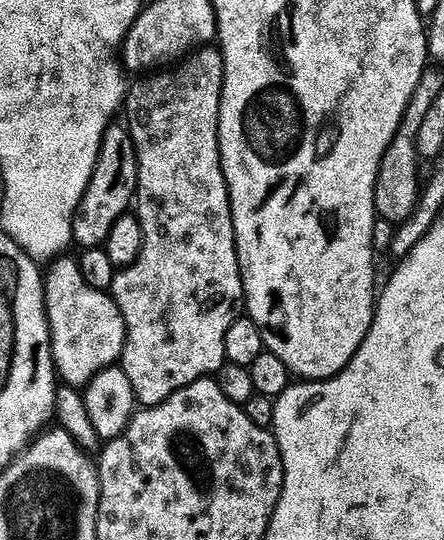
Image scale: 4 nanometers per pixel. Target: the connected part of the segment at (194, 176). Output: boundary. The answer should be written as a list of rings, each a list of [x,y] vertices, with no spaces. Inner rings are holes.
[[[203,46],[189,53],[181,62],[139,79],[142,80],[139,84],[131,83],[124,97],[124,116],[126,112],[127,120],[125,123],[129,127],[130,137],[138,155],[136,215],[142,227],[142,249],[132,264],[125,265],[115,275],[112,295],[126,323],[126,345],[122,351],[120,367],[132,382],[132,390],[135,392],[137,403],[147,408],[155,408],[157,404],[164,403],[181,388],[187,388],[189,384],[197,380],[213,377],[222,369],[223,364],[227,363],[224,338],[228,334],[228,326],[232,326],[232,322],[236,319],[236,313],[239,311],[237,308],[240,308],[244,300],[242,271],[238,265],[238,247],[234,237],[234,219],[230,209],[230,191],[226,185],[226,175],[222,169],[222,155],[218,149],[218,123],[220,122],[222,87],[225,77],[226,71],[221,51],[214,46]]]

